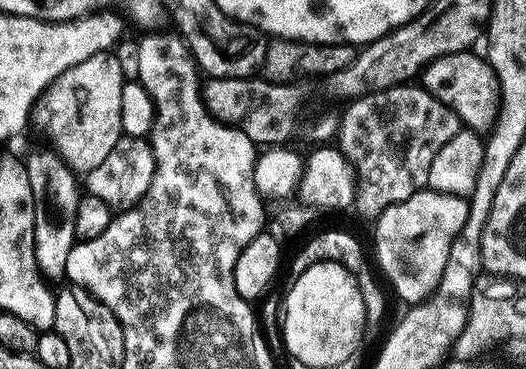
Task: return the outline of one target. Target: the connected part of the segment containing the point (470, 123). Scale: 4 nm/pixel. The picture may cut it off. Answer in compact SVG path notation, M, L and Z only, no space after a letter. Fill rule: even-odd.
M466 51L437 57L421 70L419 81L431 96L457 113L464 128L487 131L492 128L493 120L497 117L497 76L488 60L484 56L476 57L475 54L476 52Z

